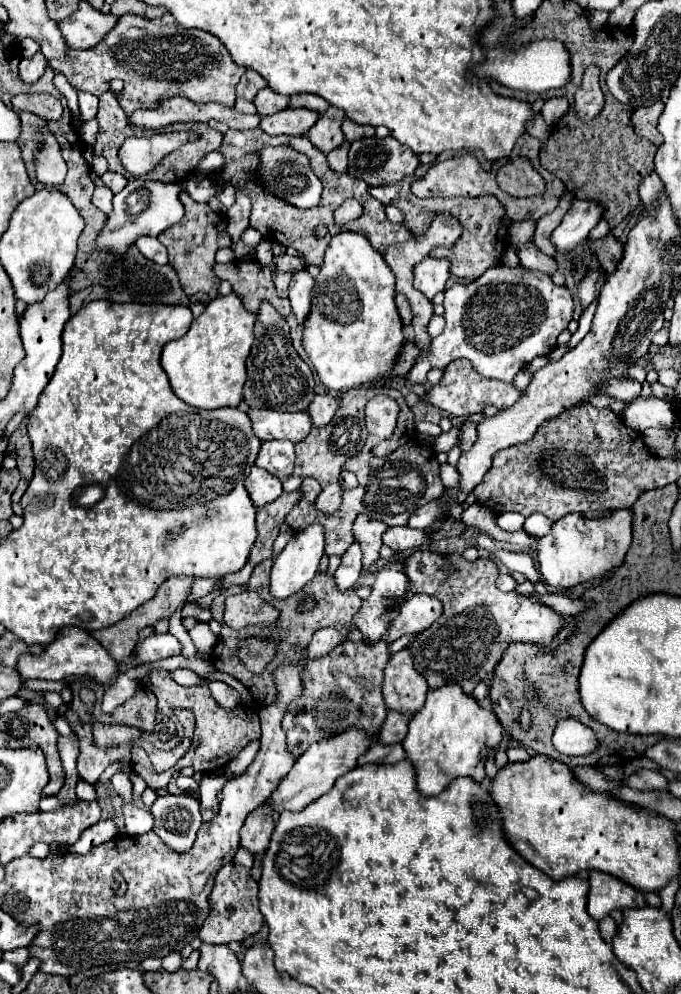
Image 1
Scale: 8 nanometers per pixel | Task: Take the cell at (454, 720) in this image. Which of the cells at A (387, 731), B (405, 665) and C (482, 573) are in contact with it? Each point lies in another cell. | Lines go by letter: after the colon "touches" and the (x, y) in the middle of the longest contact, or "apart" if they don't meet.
A: touches (407, 730)
B: touches (423, 704)
C: touches (452, 683)

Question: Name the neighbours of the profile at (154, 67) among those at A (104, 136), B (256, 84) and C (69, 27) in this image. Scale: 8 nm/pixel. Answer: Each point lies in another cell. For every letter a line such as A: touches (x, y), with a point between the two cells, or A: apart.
A: touches (120, 105)
B: touches (238, 81)
C: touches (98, 41)

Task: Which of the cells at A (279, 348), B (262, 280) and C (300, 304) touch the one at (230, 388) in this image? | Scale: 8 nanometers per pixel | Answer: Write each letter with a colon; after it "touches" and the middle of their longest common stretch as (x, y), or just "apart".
A: touches (249, 354)
B: touches (242, 303)
C: apart

